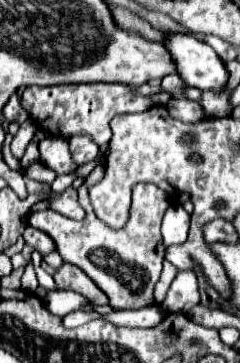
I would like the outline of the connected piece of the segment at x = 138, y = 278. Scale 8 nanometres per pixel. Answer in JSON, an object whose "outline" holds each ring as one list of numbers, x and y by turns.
{"outline":[[99,164,78,188,79,204,86,210,84,220,70,220,54,210,40,210,28,216,28,226,46,232,60,252,64,262,78,266,94,284,108,296,114,310,140,310,154,304,154,286,162,272,164,248,160,252,162,216,170,206,170,196,154,184,136,184,132,190,132,208,128,222,116,230,104,224,96,214,87,196,89,187,104,176,104,166]]}

